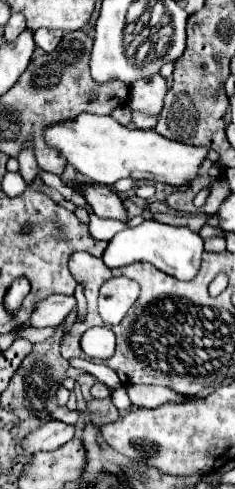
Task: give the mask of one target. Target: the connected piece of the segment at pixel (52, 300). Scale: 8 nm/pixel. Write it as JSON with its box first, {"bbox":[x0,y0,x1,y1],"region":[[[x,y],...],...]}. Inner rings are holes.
{"bbox":[29,295,77,327],"region":[[[51,295],[49,299],[43,299],[35,305],[29,323],[31,327],[57,327],[69,315],[75,303],[77,303],[75,297]]]}

